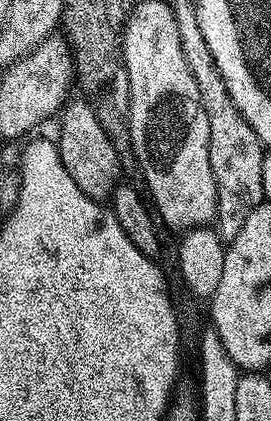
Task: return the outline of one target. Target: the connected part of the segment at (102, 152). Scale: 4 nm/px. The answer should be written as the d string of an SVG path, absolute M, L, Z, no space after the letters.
M68 99L57 116L59 157L65 170L69 170L69 178L73 178L77 186L81 186L84 194L94 200L107 202L121 180L119 155L109 134L105 134L101 122L97 122L97 114L91 109L90 104L86 99L78 99Z

